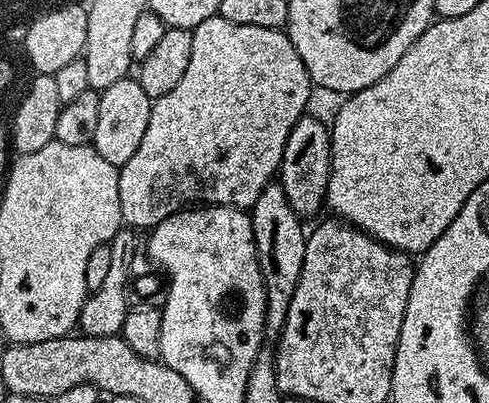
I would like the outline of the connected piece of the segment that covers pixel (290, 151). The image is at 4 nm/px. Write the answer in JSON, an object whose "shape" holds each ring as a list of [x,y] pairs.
{"shape":[[[306,113],[295,123],[295,128],[291,129],[291,134],[287,139],[287,145],[283,145],[283,161],[279,172],[279,182],[283,193],[287,193],[287,201],[291,204],[291,209],[300,215],[302,220],[309,221],[312,215],[317,215],[326,206],[327,181],[331,177],[331,145],[330,128],[317,118]]]}

